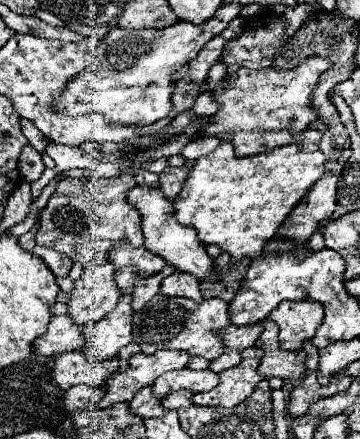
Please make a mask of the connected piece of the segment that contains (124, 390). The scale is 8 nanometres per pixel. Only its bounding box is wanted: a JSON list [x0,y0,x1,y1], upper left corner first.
[99,350,191,408]

